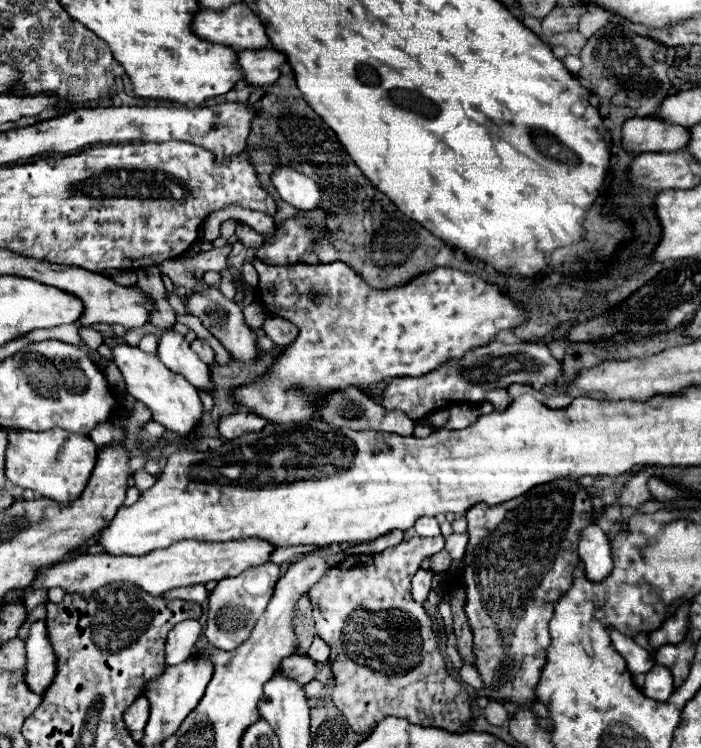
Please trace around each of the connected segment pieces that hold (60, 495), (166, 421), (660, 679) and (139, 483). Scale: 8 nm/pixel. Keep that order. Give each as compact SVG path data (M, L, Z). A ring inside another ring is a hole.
M51 428L43 432L9 430L7 438L9 446L5 458L5 476L13 484L31 488L39 496L57 502L73 502L77 496L81 496L97 460L97 446L89 436L73 434L63 428Z
M129 344L115 346L113 354L115 354L115 364L119 366L119 370L125 378L127 392L151 410L155 422L163 424L167 430L171 430L179 436L185 436L185 434L193 432L193 428L201 420L203 404L201 404L201 398L199 398L197 390L183 376L177 376L175 372L169 372L169 368L165 368L161 364L161 360L157 360L157 356L145 354L143 350L139 350L135 346L129 346Z
M653 666L647 672L647 680L643 686L643 694L655 700L665 700L671 696L671 692L675 690L673 686L673 676L669 672L669 668L665 666Z
M144 469L137 470L133 474L133 478L135 478L135 486L137 486L137 490L139 492L145 492L147 488L151 488L153 484L155 484L155 476L151 476L148 472L146 472Z

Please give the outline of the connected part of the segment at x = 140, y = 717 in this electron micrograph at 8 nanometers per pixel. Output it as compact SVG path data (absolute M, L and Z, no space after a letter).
M141 696L141 700L135 700L135 704L131 704L125 714L125 724L127 728L133 732L133 730L143 730L147 720L149 720L149 700L145 696Z

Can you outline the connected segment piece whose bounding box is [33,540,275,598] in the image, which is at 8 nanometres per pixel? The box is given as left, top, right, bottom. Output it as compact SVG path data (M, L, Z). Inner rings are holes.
M181 540L177 544L171 544L169 548L157 550L157 552L149 552L145 556L93 556L93 554L79 554L73 560L63 560L51 568L41 570L41 574L37 576L37 580L33 582L33 588L53 588L53 586L61 586L65 592L79 592L85 598L91 596L97 588L109 584L109 582L131 582L139 588L143 588L145 592L153 594L153 596L161 596L167 590L179 588L179 586L193 586L193 584L207 584L209 580L223 580L229 576L237 576L243 570L251 568L251 566L259 566L269 562L271 552L275 548L269 548L269 544L261 544L261 540L235 540L233 544L201 544L197 540Z

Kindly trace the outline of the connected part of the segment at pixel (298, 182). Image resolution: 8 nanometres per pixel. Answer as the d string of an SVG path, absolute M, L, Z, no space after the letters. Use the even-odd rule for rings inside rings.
M275 168L273 172L273 186L287 200L291 206L299 210L311 210L319 204L321 194L319 186L305 174L299 174L291 168Z

